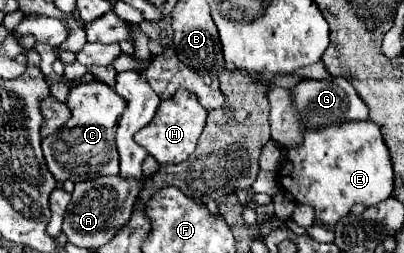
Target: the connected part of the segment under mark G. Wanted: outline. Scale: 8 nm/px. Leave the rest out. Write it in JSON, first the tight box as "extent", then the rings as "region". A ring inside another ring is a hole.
{"extent":[292,77,368,127],"region":[[[326,77],[326,79],[306,79],[298,87],[292,89],[296,97],[296,107],[302,111],[300,125],[314,127],[314,125],[334,125],[344,121],[362,121],[368,119],[368,107],[344,77]]]}

